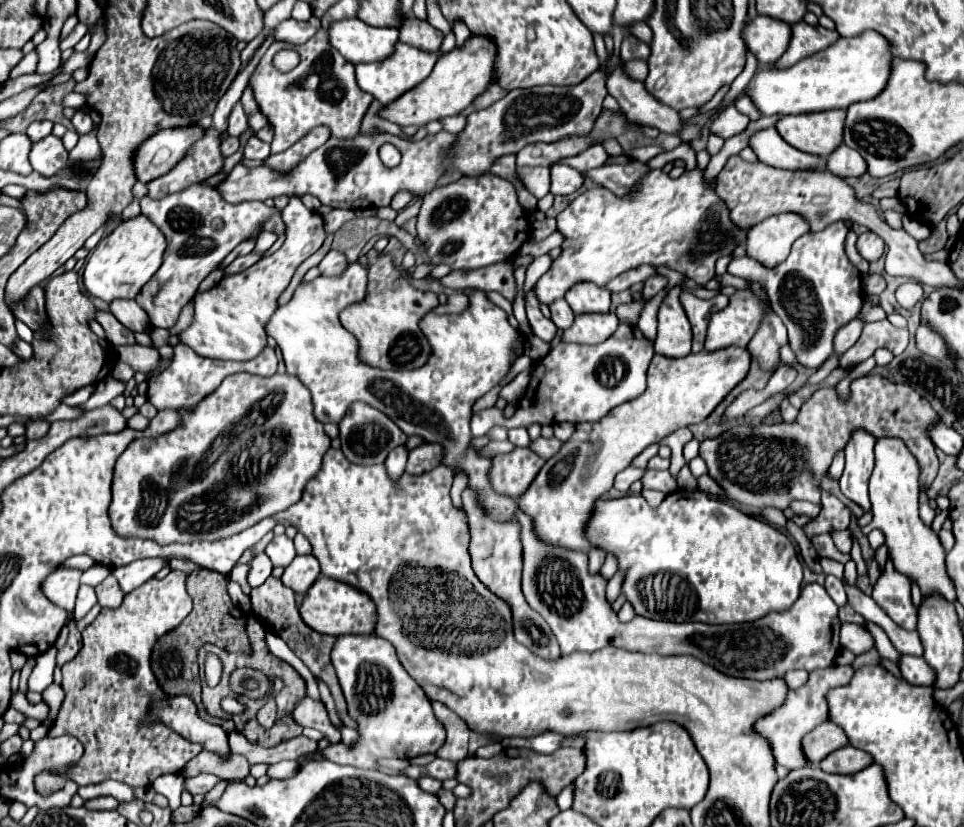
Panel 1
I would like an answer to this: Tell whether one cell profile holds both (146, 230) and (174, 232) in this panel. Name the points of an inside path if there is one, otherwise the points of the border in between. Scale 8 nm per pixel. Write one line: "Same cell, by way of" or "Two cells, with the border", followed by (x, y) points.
Two cells, with the border (135, 300), (139, 291), (161, 267), (166, 249), (166, 239), (161, 230), (149, 217), (141, 214)

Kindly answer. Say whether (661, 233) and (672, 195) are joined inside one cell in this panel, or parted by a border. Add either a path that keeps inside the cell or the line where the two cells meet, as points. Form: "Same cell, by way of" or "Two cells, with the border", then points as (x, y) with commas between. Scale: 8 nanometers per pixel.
Same cell, by way of (659, 213)

